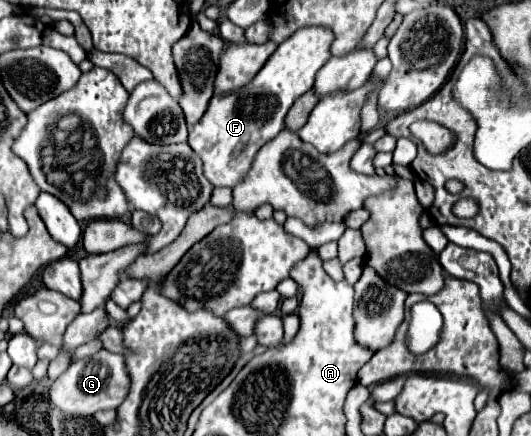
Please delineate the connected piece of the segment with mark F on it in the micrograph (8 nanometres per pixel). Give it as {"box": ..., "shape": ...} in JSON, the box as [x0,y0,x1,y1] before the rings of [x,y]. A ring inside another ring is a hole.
{"box":[188,28,334,188],"shape":[[[300,28],[278,46],[250,84],[210,100],[206,114],[190,130],[188,144],[202,158],[204,176],[214,186],[234,188],[234,184],[242,182],[258,148],[282,132],[286,112],[294,100],[312,88],[316,72],[330,60],[332,42],[334,34],[328,28]]]}

